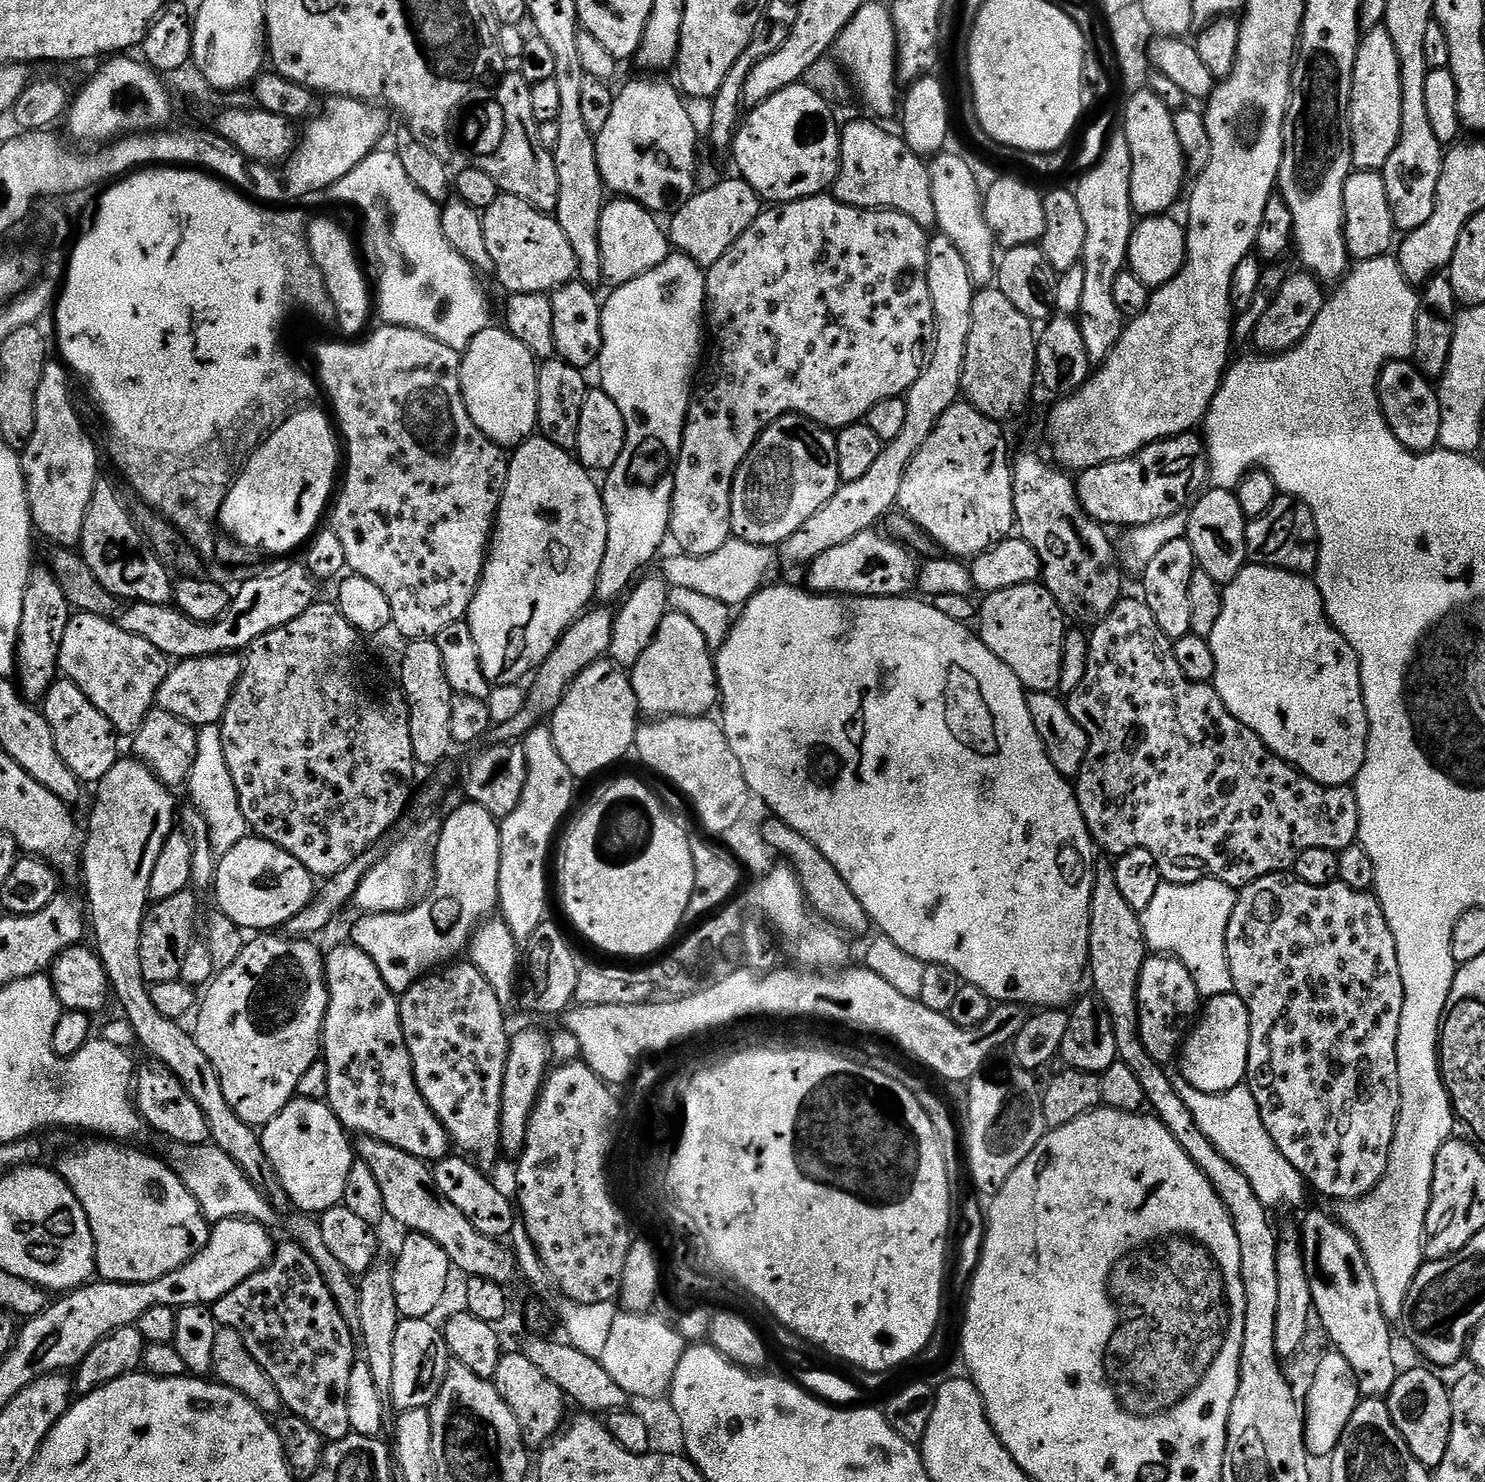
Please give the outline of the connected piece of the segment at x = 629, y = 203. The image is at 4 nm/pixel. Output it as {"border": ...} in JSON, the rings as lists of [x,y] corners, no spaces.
{"border":[[[612,198],[607,201],[600,219],[600,249],[602,250],[602,280],[612,288],[620,288],[634,278],[642,278],[654,266],[670,255],[668,233],[659,224],[657,217],[638,202],[623,198]]]}

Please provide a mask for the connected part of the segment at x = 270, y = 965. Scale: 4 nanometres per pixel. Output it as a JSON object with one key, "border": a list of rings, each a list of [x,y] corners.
{"border":[[[260,934],[257,936],[260,936],[257,940],[249,939],[244,945],[242,954],[238,954],[238,959],[226,970],[219,972],[212,983],[207,985],[205,992],[208,993],[205,996],[203,993],[198,1004],[198,1011],[194,1016],[194,1021],[196,1020],[194,1035],[198,1046],[202,1046],[202,1054],[206,1054],[206,1058],[210,1058],[210,1062],[214,1062],[214,1070],[218,1070],[218,1078],[222,1082],[222,1094],[226,1094],[226,1102],[230,1102],[230,1106],[234,1106],[234,1114],[238,1114],[238,1118],[242,1118],[242,1122],[253,1126],[263,1126],[269,1124],[293,1100],[299,1090],[302,1076],[321,1055],[324,1019],[328,1009],[328,983],[324,977],[325,953],[319,952],[312,940],[289,940],[283,934]]]}

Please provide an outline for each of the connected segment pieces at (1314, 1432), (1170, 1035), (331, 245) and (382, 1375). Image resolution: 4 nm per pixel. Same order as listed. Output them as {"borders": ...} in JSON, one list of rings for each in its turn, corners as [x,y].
{"borders":[[[[1335,1350],[1328,1351],[1322,1358],[1318,1368],[1310,1373],[1308,1393],[1302,1396],[1304,1409],[1304,1445],[1308,1447],[1309,1457],[1324,1455],[1331,1457],[1338,1446],[1342,1434],[1346,1430],[1346,1422],[1360,1405],[1361,1394],[1358,1378],[1354,1374],[1354,1366],[1350,1366],[1344,1355]]],[[[1167,954],[1149,955],[1138,978],[1138,1030],[1142,1046],[1146,1046],[1146,1054],[1159,1064],[1171,1065],[1171,1060],[1173,1063],[1177,1059],[1178,1049],[1193,1027],[1201,1004],[1198,986],[1194,986],[1194,978],[1181,960]]],[[[314,219],[308,226],[308,245],[310,252],[314,254],[314,262],[318,270],[322,270],[324,285],[328,291],[328,297],[334,302],[335,319],[340,320],[341,330],[348,335],[345,337],[359,337],[368,324],[368,315],[371,312],[373,315],[374,300],[370,295],[370,284],[364,281],[364,272],[360,269],[362,260],[358,255],[357,245],[356,248],[352,245],[352,240],[344,233],[342,225],[335,224],[332,220],[315,221]]],[[[383,1262],[373,1264],[370,1271],[359,1277],[358,1287],[358,1309],[362,1320],[359,1337],[362,1339],[363,1351],[364,1348],[368,1351],[366,1359],[370,1366],[370,1375],[374,1377],[374,1382],[378,1382],[382,1402],[388,1406],[392,1403],[394,1386],[394,1334],[398,1334],[398,1326],[402,1319],[395,1298],[393,1265]]]]}

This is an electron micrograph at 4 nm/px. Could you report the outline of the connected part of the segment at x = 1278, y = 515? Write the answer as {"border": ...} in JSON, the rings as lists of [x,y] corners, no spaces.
{"border":[[[1277,495],[1266,514],[1248,520],[1246,546],[1251,563],[1281,568],[1284,572],[1315,573],[1320,543],[1314,514],[1301,500],[1293,496]]]}

